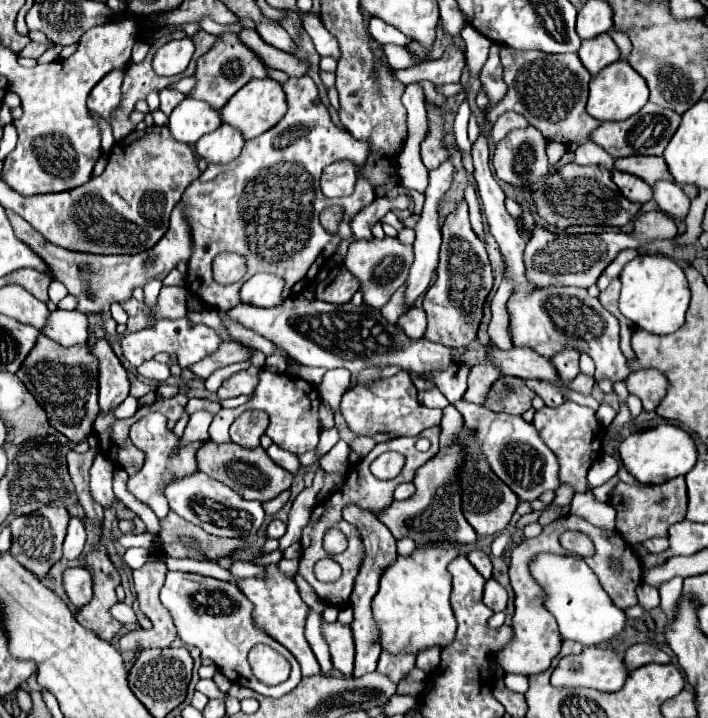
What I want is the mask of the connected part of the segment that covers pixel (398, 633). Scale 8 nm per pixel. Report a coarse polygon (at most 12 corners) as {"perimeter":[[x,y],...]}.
{"perimeter":[[457,543],[397,555],[379,581],[381,647],[451,643]]}

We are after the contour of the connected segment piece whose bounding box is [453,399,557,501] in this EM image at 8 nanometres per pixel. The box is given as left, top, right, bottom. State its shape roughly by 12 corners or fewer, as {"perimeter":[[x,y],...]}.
{"perimeter":[[453,405],[519,499],[557,489],[557,457],[523,417]]}

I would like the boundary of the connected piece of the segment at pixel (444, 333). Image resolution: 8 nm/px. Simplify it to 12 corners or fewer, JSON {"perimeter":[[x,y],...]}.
{"perimeter":[[461,201],[447,215],[427,341],[467,347],[493,285]]}

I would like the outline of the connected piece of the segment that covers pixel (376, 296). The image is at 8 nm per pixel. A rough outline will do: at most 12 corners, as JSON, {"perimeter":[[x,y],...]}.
{"perimeter":[[355,241],[345,265],[363,301],[381,309],[405,283],[413,247]]}

